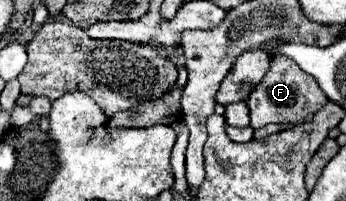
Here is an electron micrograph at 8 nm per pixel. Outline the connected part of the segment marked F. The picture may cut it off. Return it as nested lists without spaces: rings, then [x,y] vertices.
[[[277,54],[273,56],[267,76],[247,98],[247,106],[251,112],[251,128],[257,130],[267,124],[301,124],[307,116],[313,116],[327,102],[327,96],[307,72],[303,72],[291,58]]]

